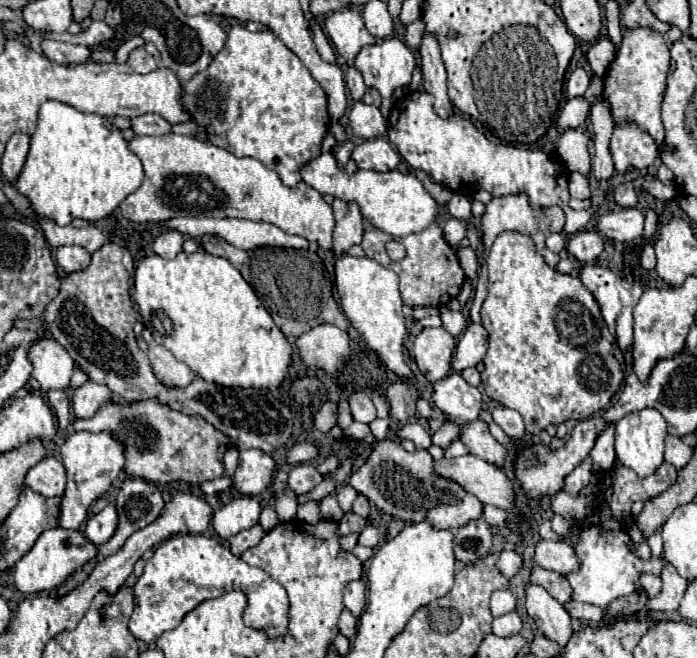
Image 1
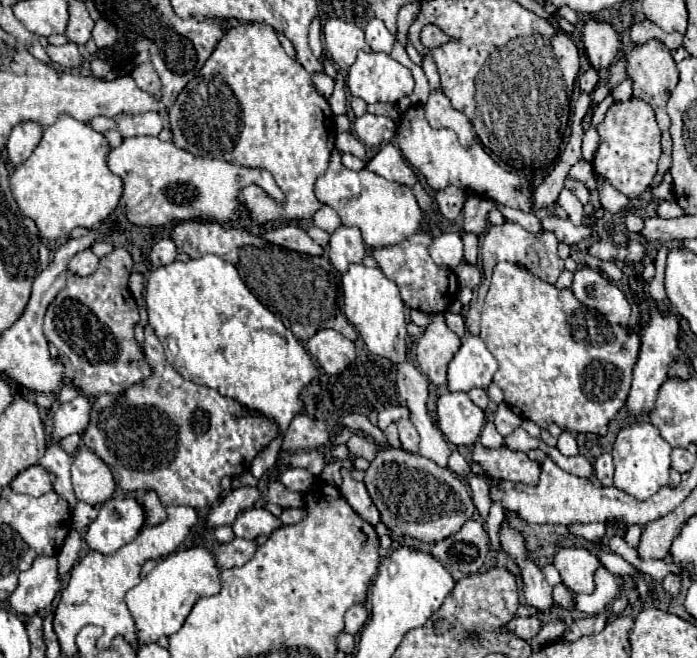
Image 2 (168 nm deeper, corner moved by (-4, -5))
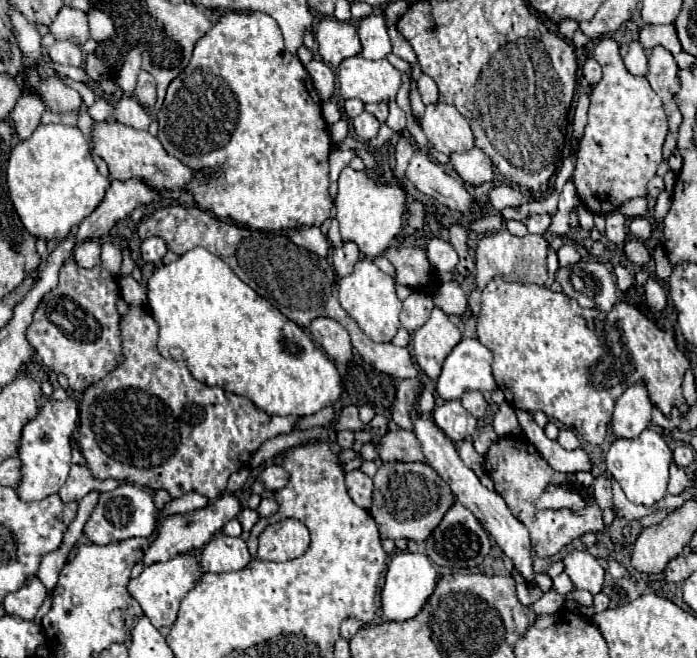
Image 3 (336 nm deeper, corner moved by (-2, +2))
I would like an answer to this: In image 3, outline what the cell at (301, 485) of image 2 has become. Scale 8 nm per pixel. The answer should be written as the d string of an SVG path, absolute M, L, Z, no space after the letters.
M269 463L269 465L263 467L263 471L259 475L259 481L263 483L265 491L277 491L277 489L283 489L287 485L289 473L283 467L279 467L275 463Z

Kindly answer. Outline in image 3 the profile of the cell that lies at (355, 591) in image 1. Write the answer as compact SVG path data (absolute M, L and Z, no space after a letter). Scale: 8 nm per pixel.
M345 619L341 625L341 637L345 637L347 641L361 629L361 623L357 619Z

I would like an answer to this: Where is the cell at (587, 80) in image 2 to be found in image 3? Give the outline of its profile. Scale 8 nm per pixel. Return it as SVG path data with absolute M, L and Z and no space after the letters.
M587 59L587 63L583 65L583 75L591 85L599 83L601 81L601 65L595 59Z

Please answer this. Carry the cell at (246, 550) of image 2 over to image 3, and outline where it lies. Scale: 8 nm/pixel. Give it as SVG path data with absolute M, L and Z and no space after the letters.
M225 533L215 535L201 551L201 571L225 573L243 569L251 561L247 545L241 537L229 537Z

